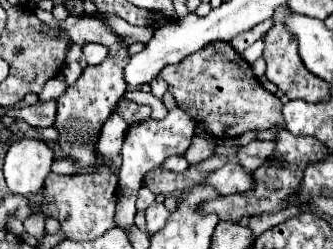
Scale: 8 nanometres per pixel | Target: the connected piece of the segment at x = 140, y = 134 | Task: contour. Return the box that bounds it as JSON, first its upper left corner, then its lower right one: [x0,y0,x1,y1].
[115,108,195,228]

